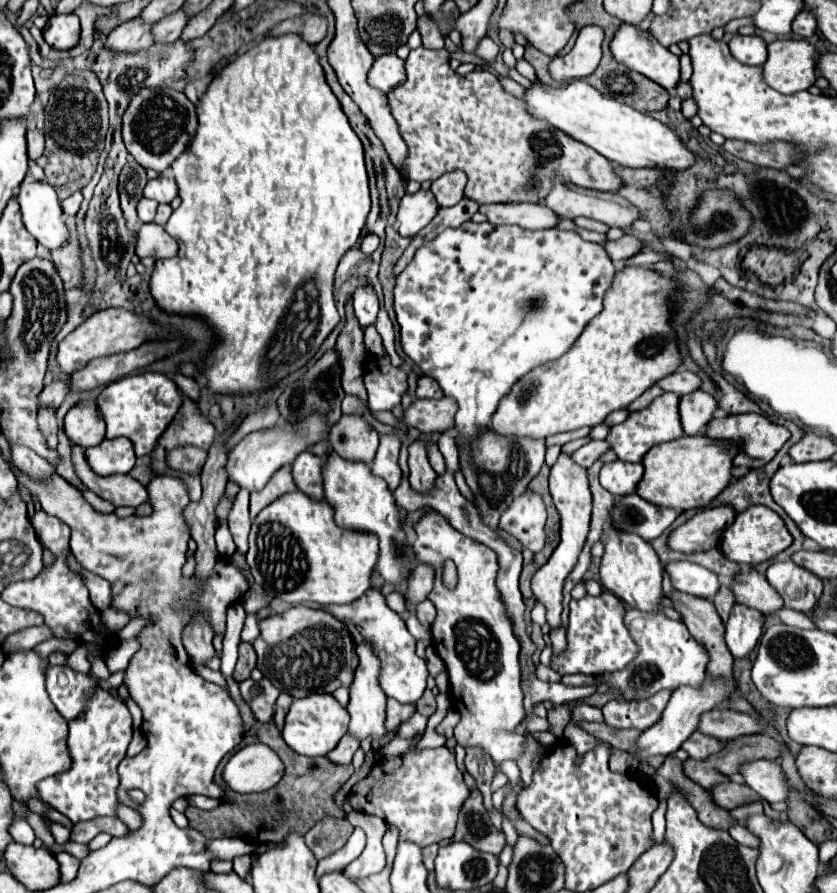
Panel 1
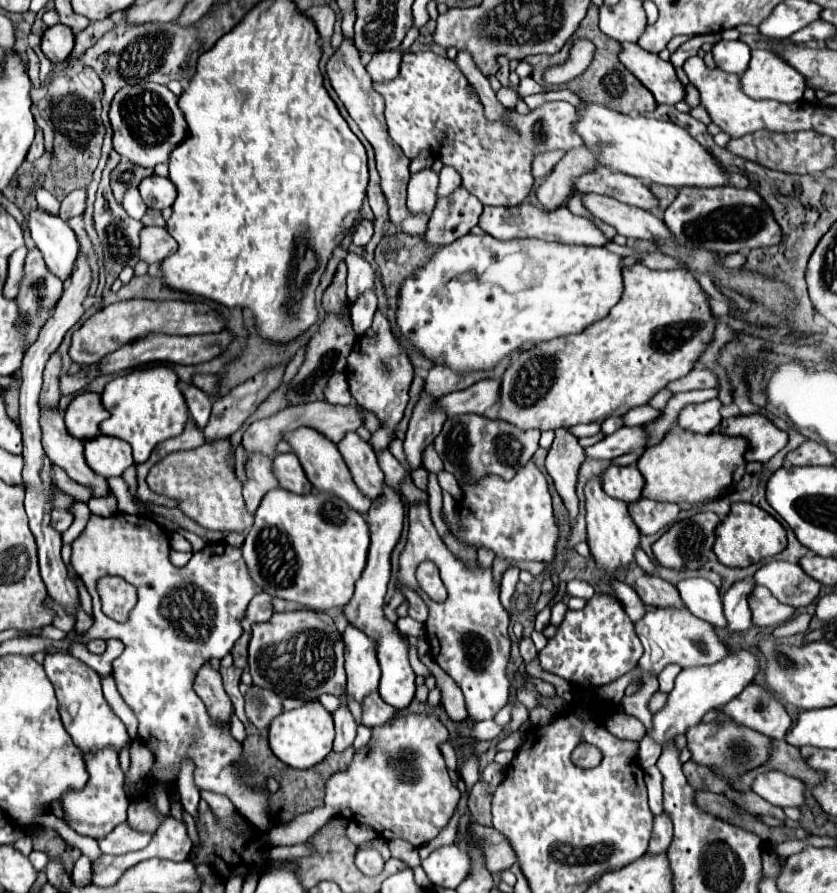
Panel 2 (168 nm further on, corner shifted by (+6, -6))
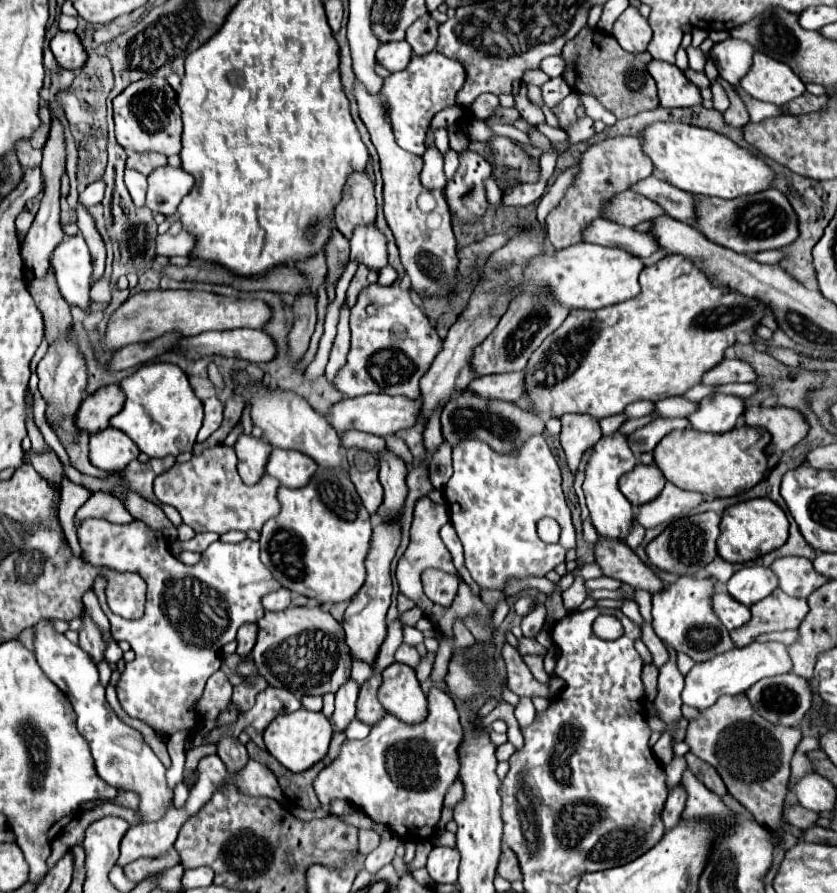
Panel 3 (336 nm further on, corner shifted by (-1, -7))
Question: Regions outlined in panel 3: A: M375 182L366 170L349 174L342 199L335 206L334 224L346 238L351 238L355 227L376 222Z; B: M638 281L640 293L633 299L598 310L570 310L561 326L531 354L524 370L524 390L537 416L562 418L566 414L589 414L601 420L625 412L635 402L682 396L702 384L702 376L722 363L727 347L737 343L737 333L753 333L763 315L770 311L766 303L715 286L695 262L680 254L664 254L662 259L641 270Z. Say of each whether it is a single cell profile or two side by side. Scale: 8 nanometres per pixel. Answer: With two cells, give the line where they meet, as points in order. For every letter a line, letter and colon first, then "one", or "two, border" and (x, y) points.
A: one
B: one

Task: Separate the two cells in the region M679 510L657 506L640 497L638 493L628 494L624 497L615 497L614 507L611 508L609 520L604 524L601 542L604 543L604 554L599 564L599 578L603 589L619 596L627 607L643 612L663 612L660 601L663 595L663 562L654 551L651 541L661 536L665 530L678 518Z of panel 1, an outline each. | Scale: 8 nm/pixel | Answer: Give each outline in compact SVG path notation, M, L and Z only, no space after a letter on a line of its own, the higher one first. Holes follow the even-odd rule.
M634 493L615 497L609 517L616 528L638 534L646 542L651 542L661 536L679 514L681 512L677 509L657 506Z
M611 519L604 524L601 542L604 554L599 564L599 578L603 589L619 596L627 607L643 612L663 612L660 601L663 595L663 562L654 551L651 542L646 542L638 534L616 528Z

